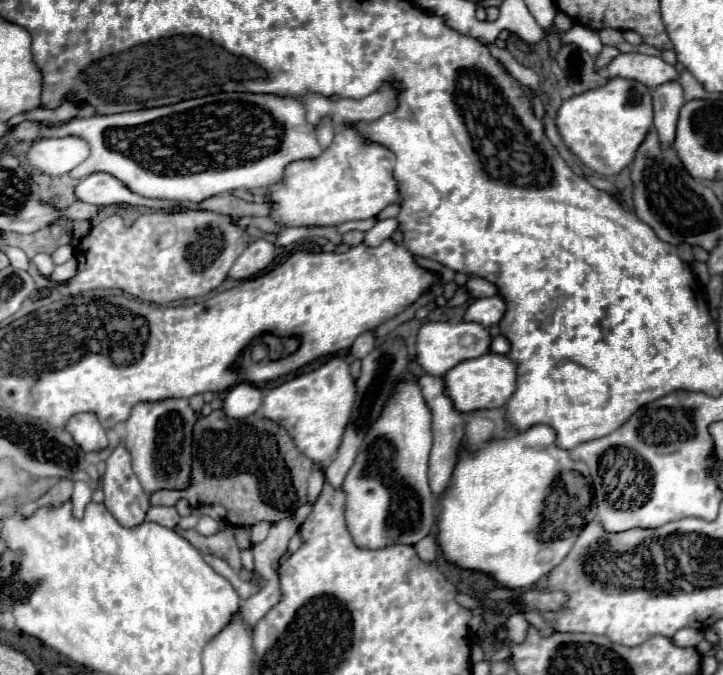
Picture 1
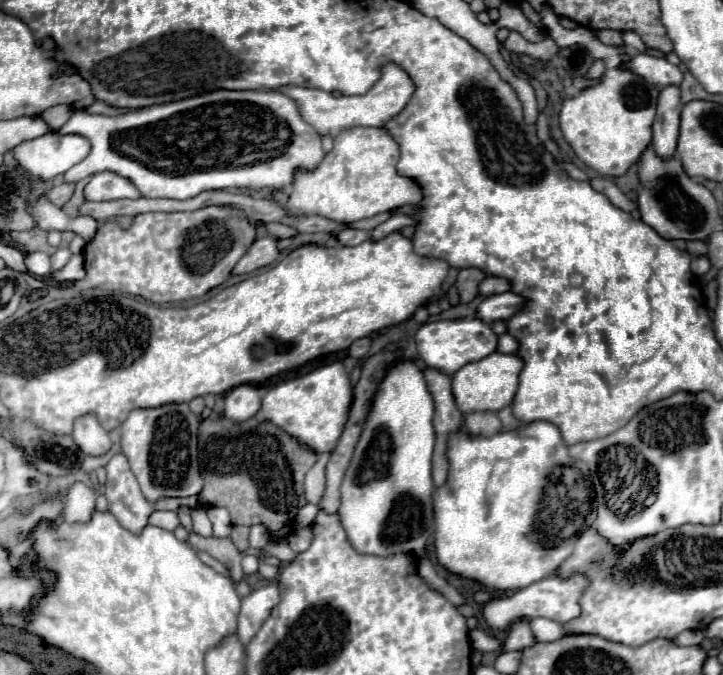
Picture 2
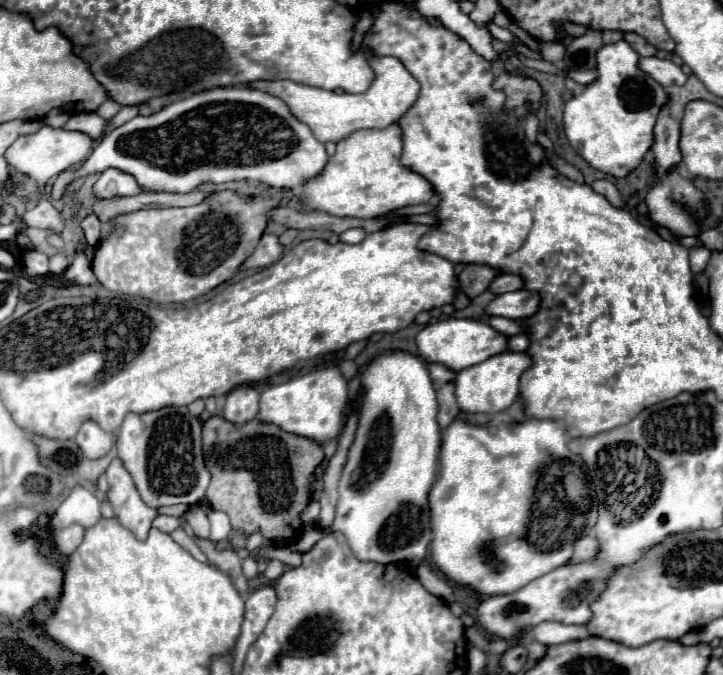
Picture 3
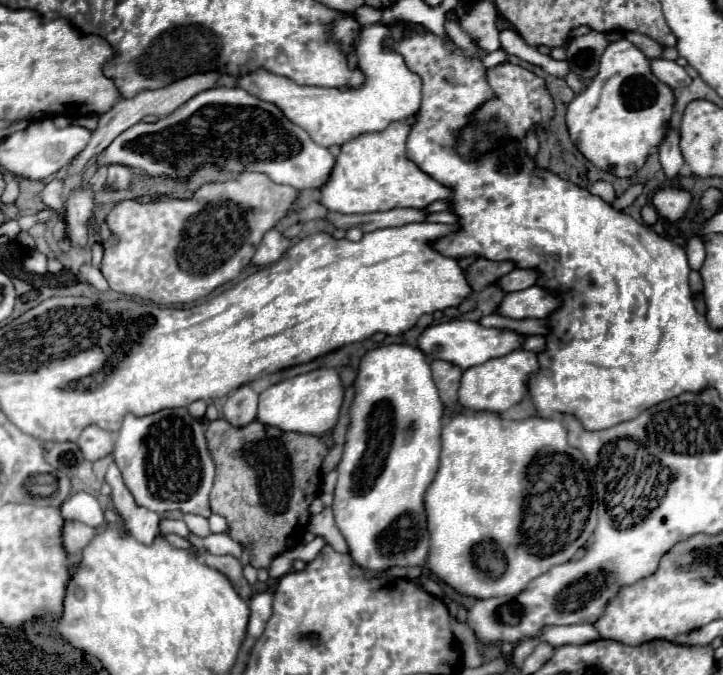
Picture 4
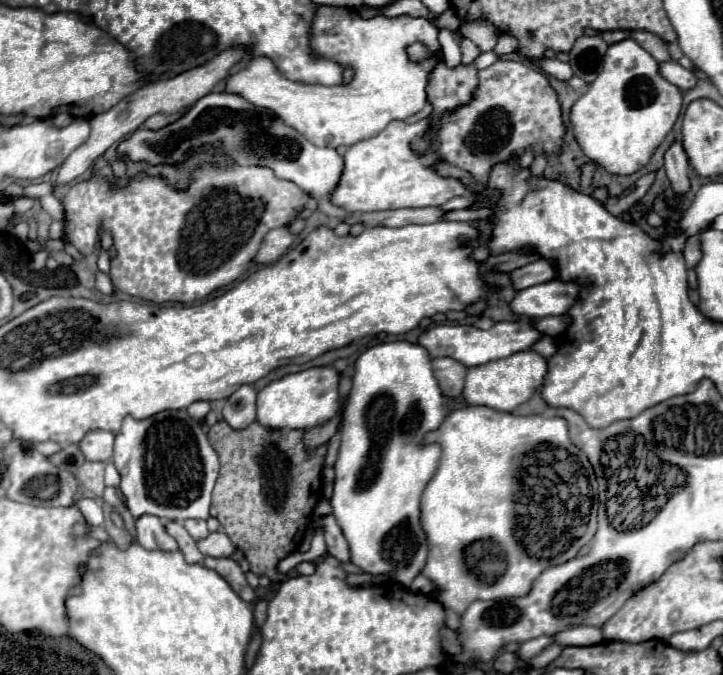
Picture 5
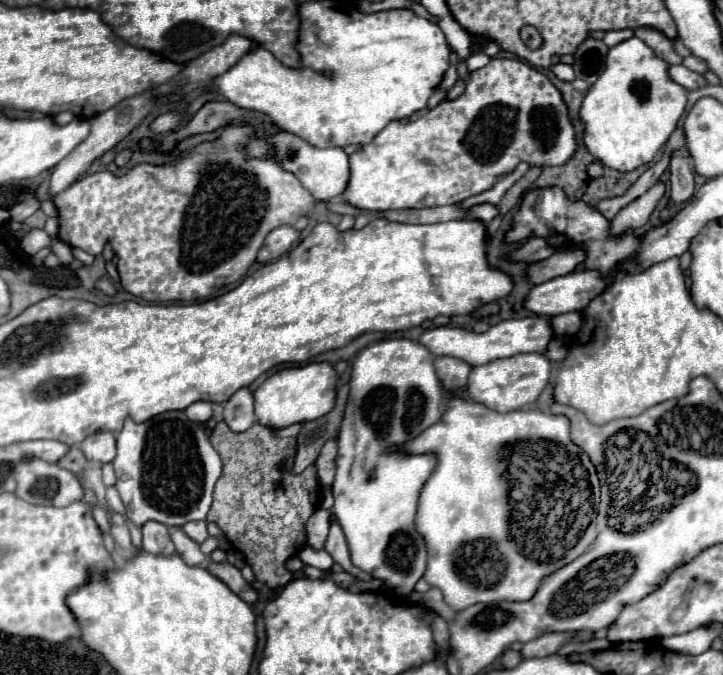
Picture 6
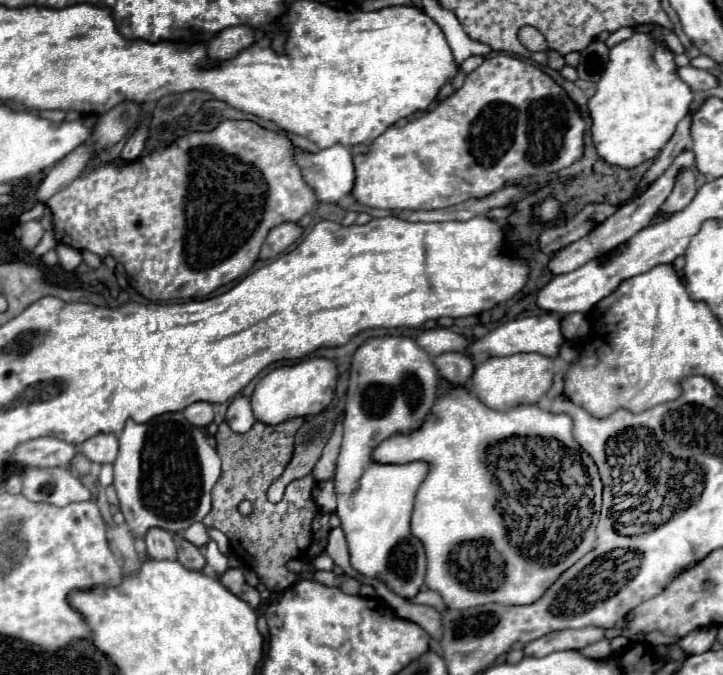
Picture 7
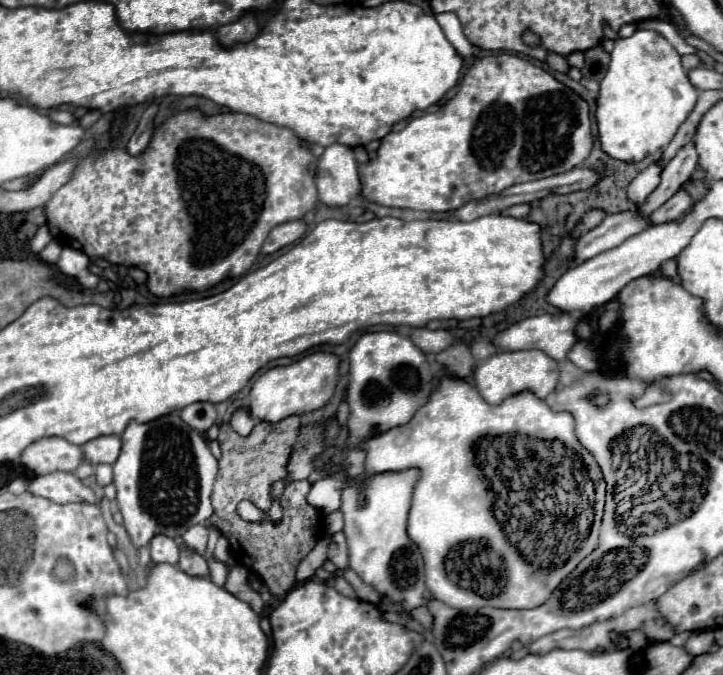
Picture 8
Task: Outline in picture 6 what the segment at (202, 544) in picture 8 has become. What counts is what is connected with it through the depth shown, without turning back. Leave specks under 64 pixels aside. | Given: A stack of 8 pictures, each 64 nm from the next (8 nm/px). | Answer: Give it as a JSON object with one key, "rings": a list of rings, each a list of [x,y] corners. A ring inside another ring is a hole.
{"rings":[[[190,522],[190,524],[184,524],[182,530],[194,540],[194,542],[204,542],[208,538],[208,530],[206,530],[206,522]]]}

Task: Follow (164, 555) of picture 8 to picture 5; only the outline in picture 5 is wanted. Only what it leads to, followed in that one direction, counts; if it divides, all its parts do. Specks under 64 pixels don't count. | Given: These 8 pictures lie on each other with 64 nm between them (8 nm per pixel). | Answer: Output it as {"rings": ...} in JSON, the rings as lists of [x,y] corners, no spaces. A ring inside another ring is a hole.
{"rings":[[[140,516],[134,520],[136,542],[148,550],[176,550],[176,540],[166,532],[164,520],[158,516]]]}

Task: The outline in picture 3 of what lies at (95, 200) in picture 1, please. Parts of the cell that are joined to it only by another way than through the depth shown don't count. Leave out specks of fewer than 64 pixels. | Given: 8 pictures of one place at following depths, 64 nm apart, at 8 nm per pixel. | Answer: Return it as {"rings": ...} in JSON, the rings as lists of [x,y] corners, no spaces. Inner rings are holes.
{"rings":[[[108,168],[100,174],[92,192],[98,200],[116,198],[116,196],[136,196],[136,194],[140,194],[140,186],[136,184],[136,180],[130,174]]]}

